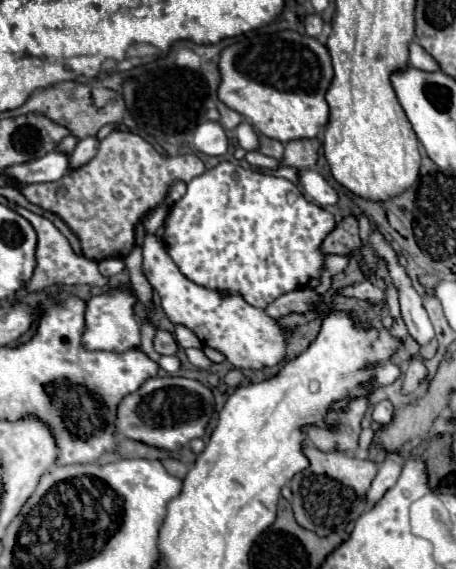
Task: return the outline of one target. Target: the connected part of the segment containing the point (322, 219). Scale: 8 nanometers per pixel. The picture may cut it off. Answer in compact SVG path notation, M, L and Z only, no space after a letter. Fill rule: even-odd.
M221 162L213 170L193 178L187 184L187 194L171 206L163 242L177 268L191 282L225 296L243 296L255 308L267 308L279 296L301 290L309 280L319 278L325 256L319 244L333 228L335 216L309 202L297 184L271 174L245 170L239 164Z

